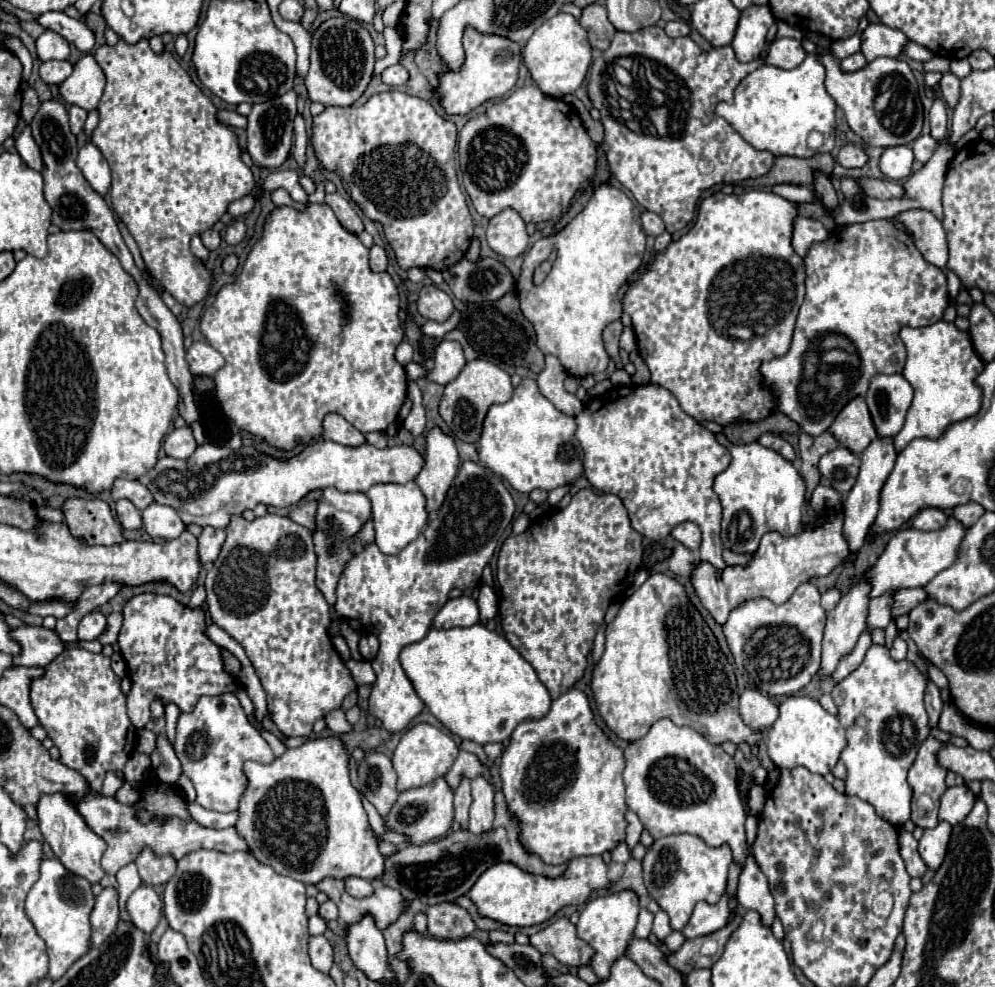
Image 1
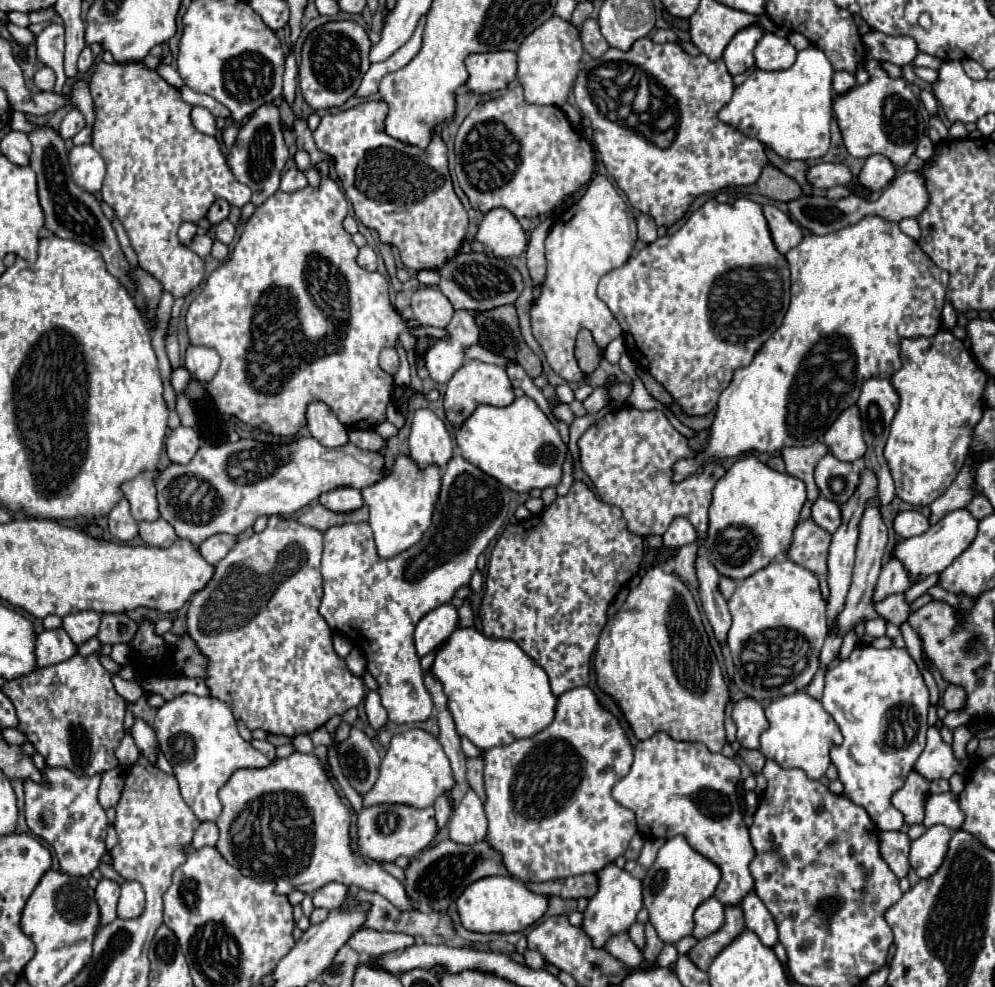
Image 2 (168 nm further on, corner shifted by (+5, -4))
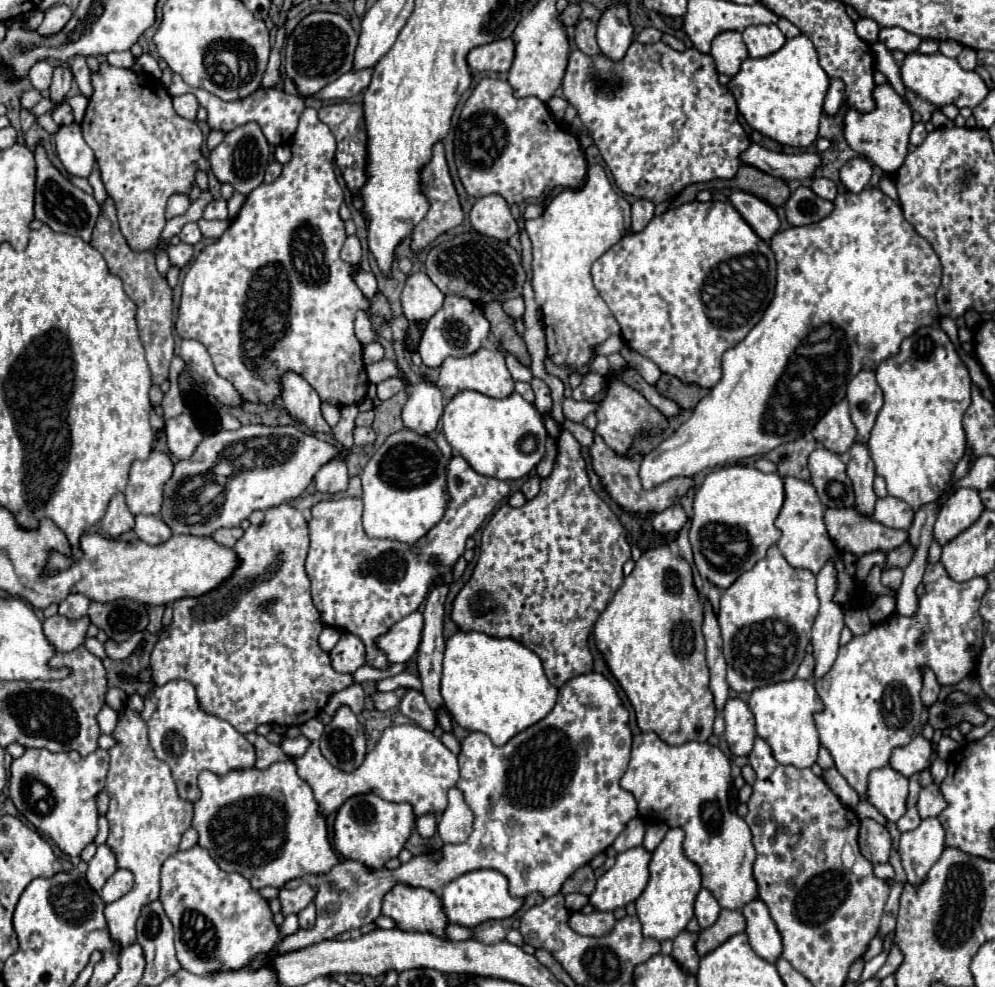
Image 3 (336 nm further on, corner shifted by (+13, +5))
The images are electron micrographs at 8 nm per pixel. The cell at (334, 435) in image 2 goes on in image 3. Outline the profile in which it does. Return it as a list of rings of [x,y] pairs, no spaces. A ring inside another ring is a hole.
[[[296,373],[282,377],[282,401],[288,413],[304,423],[312,433],[332,433],[332,427],[322,417],[322,401],[318,393]]]

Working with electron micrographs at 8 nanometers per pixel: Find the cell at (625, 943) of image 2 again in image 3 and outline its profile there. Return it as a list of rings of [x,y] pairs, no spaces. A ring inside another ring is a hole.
[[[594,911],[594,913],[572,913],[570,915],[570,927],[574,931],[578,931],[580,935],[590,935],[590,937],[604,937],[608,935],[616,925],[616,917],[608,911],[600,913],[600,911]]]

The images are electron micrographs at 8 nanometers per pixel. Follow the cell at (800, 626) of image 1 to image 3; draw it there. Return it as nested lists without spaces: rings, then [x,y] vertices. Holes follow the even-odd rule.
[[[776,545],[770,547],[764,559],[722,591],[718,623],[724,639],[728,685],[736,693],[752,693],[758,687],[794,679],[806,655],[816,613],[816,575],[792,567]]]

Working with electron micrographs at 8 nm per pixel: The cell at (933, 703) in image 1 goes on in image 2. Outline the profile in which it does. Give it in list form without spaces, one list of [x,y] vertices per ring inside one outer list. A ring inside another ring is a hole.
[[[934,726],[928,728],[926,748],[914,764],[914,770],[920,776],[924,776],[926,780],[938,780],[938,778],[948,780],[956,772],[966,774],[968,766],[970,766],[970,760],[958,762],[952,754],[952,748],[948,744],[944,744],[944,740],[940,738],[940,732]]]

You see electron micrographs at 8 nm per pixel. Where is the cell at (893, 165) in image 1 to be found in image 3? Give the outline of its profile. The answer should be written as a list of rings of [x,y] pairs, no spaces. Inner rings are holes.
[[[854,157],[840,169],[840,181],[850,193],[860,193],[868,187],[872,177],[872,163],[866,157]]]

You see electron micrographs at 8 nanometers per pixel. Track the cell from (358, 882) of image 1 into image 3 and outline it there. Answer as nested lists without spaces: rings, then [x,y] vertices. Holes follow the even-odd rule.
[[[302,883],[298,889],[288,891],[282,889],[280,891],[280,901],[282,901],[282,913],[290,915],[290,913],[300,913],[316,895],[316,889],[310,883]]]

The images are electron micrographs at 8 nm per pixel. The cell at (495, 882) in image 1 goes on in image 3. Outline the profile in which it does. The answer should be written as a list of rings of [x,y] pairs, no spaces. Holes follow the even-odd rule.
[[[470,871],[466,875],[460,875],[458,879],[450,881],[442,889],[442,903],[448,921],[458,923],[462,927],[476,927],[484,921],[494,919],[508,919],[512,917],[524,903],[524,899],[514,899],[508,891],[508,879],[500,871]]]

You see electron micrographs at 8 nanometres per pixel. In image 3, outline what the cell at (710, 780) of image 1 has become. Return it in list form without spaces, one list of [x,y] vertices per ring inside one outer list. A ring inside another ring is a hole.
[[[640,733],[632,739],[630,765],[620,779],[620,787],[630,791],[638,801],[638,813],[646,821],[664,821],[668,827],[680,827],[686,833],[684,853],[700,867],[702,887],[706,887],[724,909],[742,909],[746,903],[758,897],[756,881],[752,877],[752,863],[756,857],[750,827],[742,817],[728,807],[730,789],[730,759],[710,743],[688,741],[682,745],[668,745],[656,733]]]

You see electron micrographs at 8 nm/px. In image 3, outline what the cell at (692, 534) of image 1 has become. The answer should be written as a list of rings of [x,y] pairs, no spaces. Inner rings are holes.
[[[676,505],[676,507],[668,507],[662,513],[654,515],[652,525],[658,533],[678,533],[686,525],[686,521],[688,521],[688,517],[686,517],[684,509],[680,505]]]

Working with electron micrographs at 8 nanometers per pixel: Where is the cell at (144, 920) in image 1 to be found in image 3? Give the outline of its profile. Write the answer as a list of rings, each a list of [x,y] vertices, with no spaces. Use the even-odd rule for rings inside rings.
[[[118,869],[108,881],[106,887],[102,889],[102,901],[104,903],[114,903],[118,901],[122,895],[126,895],[130,891],[130,887],[134,885],[134,875],[126,869]]]

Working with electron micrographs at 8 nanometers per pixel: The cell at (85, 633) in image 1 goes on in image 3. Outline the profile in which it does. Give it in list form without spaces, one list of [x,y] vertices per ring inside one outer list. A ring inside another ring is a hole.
[[[68,595],[58,607],[58,615],[66,617],[68,621],[78,621],[88,613],[88,605],[90,599],[86,599],[84,595]]]

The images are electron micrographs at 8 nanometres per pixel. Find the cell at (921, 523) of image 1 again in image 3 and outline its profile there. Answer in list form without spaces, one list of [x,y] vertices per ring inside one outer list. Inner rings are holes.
[[[890,495],[884,499],[878,499],[876,511],[874,511],[874,521],[882,523],[886,527],[892,527],[892,529],[906,531],[910,527],[912,519],[914,519],[914,511],[906,501],[890,497]]]

